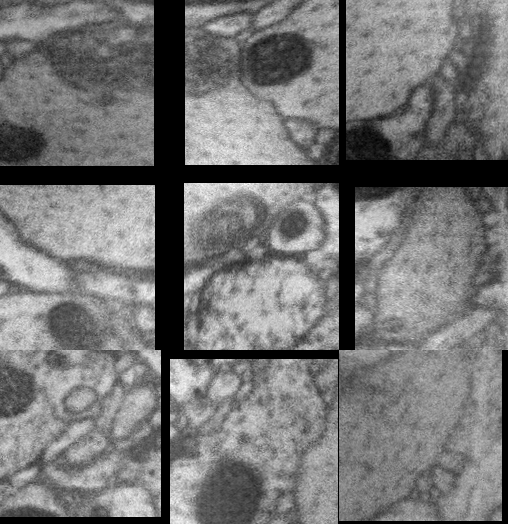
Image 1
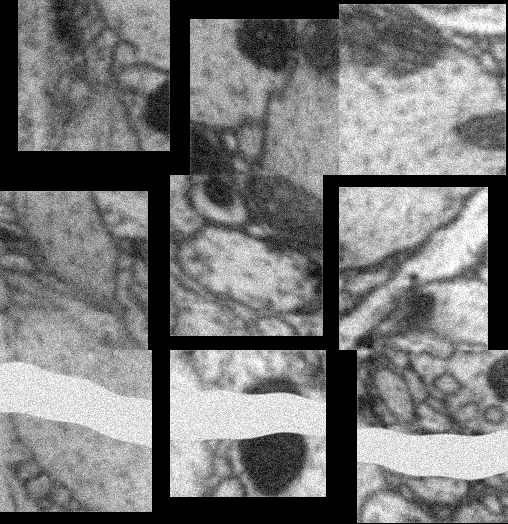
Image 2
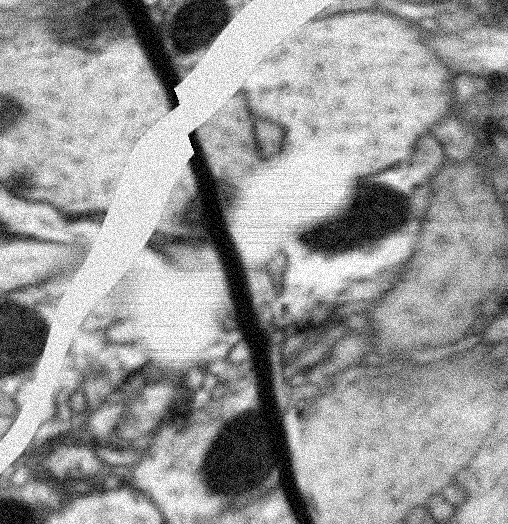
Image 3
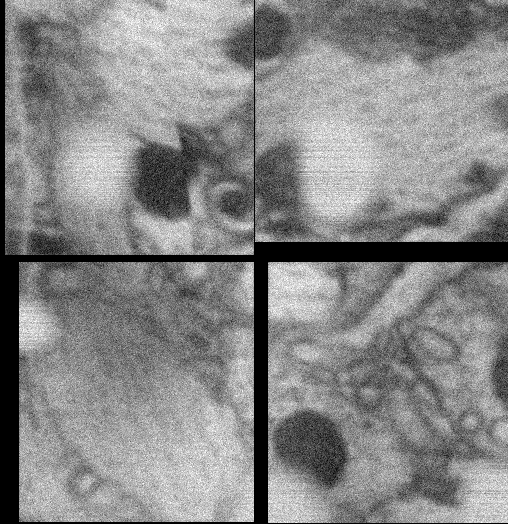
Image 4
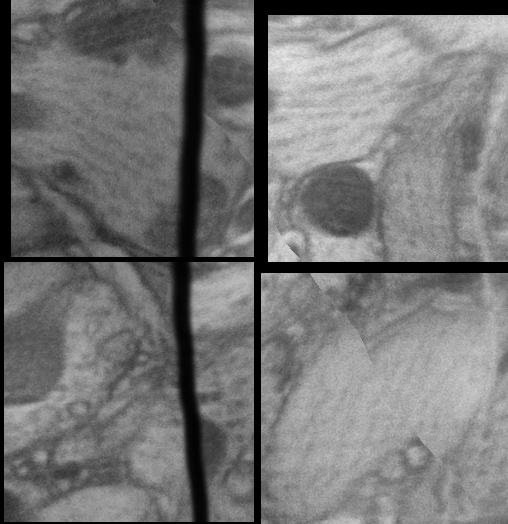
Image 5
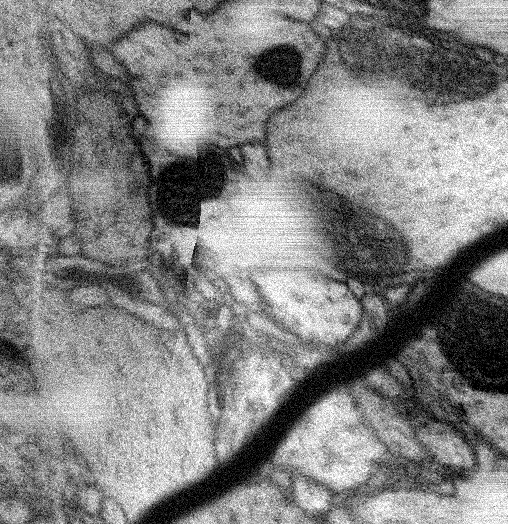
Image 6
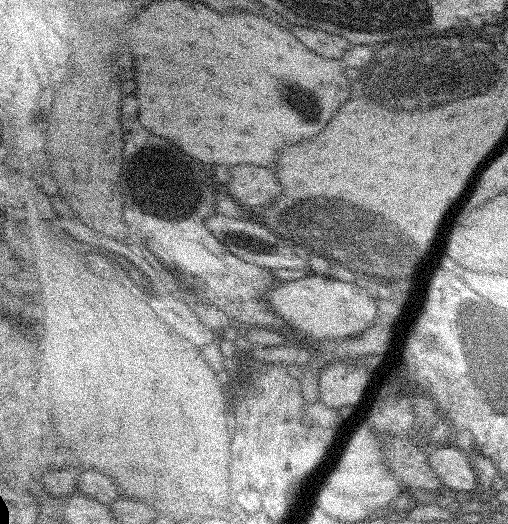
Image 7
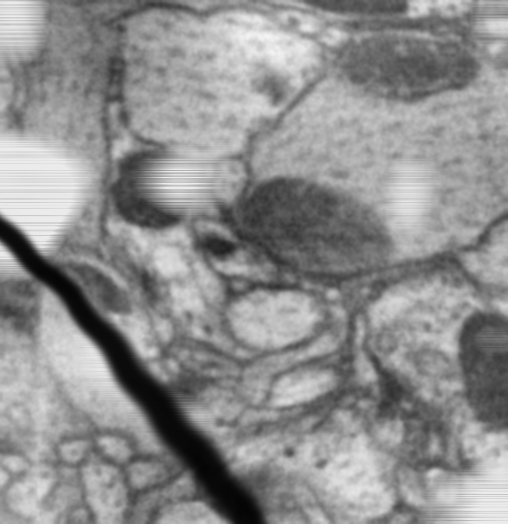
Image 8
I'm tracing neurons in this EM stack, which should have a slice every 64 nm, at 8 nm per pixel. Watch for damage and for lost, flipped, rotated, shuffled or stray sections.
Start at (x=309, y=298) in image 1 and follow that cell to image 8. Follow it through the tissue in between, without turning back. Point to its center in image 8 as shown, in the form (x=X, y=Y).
(x=276, y=319)

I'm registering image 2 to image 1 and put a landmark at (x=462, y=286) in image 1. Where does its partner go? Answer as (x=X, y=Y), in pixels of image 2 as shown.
(x=41, y=258)

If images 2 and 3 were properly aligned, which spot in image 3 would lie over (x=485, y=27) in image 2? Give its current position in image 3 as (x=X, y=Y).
(x=15, y=0)

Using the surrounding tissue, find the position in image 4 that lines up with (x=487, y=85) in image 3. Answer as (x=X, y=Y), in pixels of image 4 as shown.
(x=38, y=33)

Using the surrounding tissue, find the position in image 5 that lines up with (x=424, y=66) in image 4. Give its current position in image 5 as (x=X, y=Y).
(x=118, y=67)

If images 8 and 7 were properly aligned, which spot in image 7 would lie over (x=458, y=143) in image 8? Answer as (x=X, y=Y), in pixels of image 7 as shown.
(x=470, y=150)

